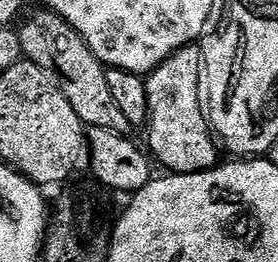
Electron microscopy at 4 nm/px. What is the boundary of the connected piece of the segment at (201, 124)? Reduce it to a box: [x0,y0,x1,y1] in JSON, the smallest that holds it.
[145,44,219,174]

